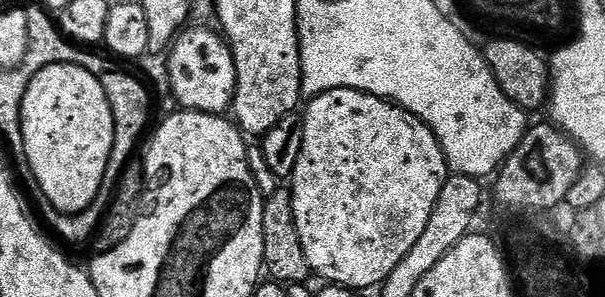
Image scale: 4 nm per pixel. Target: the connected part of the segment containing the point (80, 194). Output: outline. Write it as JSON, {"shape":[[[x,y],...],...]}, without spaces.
{"shape":[[[49,65],[28,83],[22,104],[22,153],[38,180],[44,196],[59,214],[73,215],[84,212],[96,199],[108,159],[114,150],[114,120],[108,103],[106,87],[101,76],[97,77],[84,65]]]}

